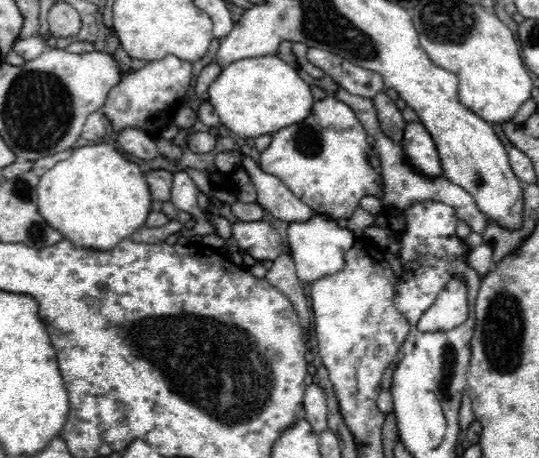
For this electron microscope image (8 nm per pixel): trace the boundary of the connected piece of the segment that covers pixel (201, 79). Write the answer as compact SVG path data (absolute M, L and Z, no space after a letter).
M210 63L210 65L206 65L206 67L202 69L202 73L198 75L194 91L196 91L196 95L198 95L202 101L208 99L208 87L210 87L210 83L220 75L220 71L222 71L222 67L220 67L218 63Z

